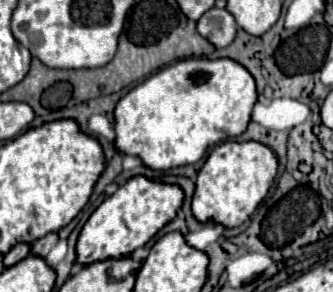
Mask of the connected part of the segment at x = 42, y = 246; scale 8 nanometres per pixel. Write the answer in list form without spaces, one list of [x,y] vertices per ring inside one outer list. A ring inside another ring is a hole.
[[[49,233],[41,239],[37,239],[33,245],[31,245],[31,255],[37,255],[37,257],[47,257],[47,253],[51,251],[51,247],[59,241],[57,233]]]

